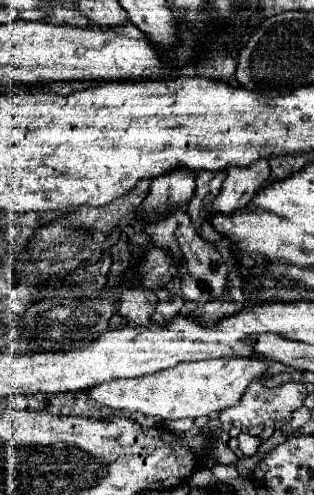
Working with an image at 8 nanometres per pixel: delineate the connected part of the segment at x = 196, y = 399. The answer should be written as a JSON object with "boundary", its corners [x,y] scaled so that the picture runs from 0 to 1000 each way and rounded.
{"boundary":[[[729,721],[710,725],[646,725],[557,737],[551,745],[519,745],[487,758],[430,766],[366,766],[309,782],[277,786],[277,802],[315,818],[334,818],[385,834],[455,834],[468,842],[513,846],[583,846],[583,842],[653,842],[697,834],[717,822],[748,818],[780,794],[787,778],[812,762],[838,762],[850,733],[812,721]]]}

